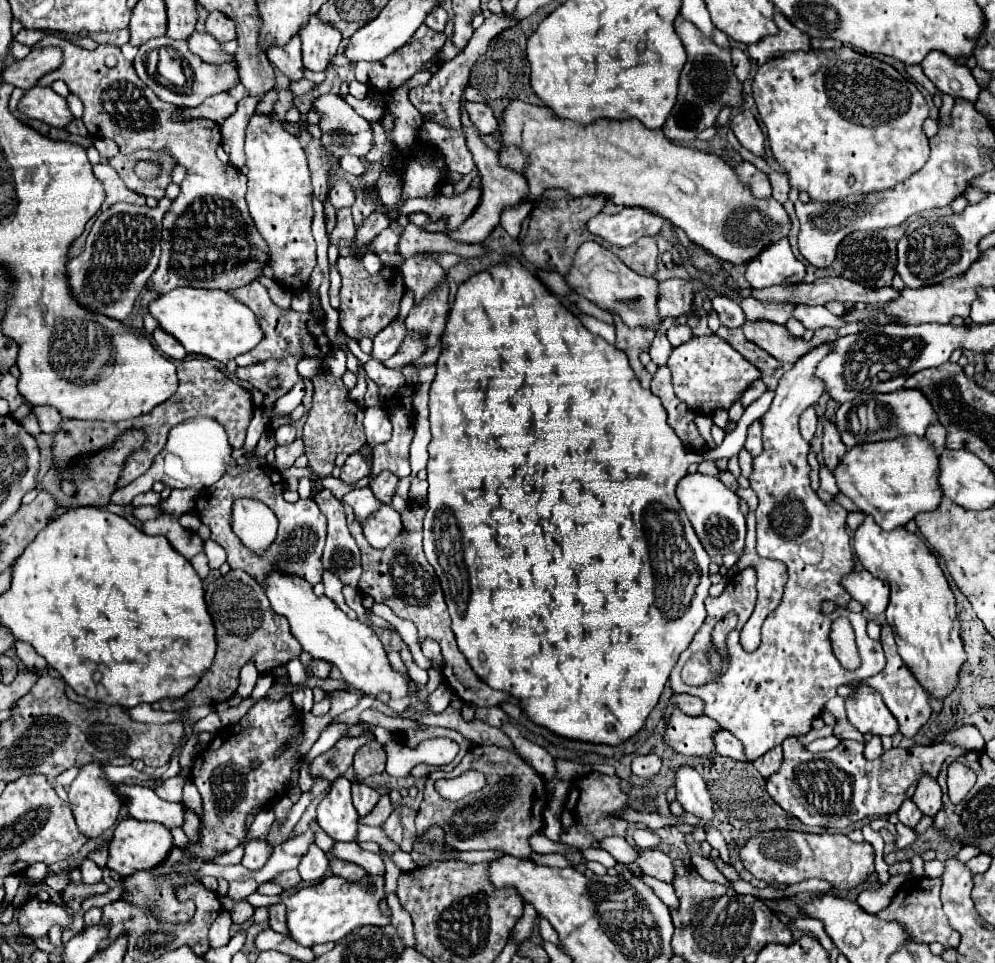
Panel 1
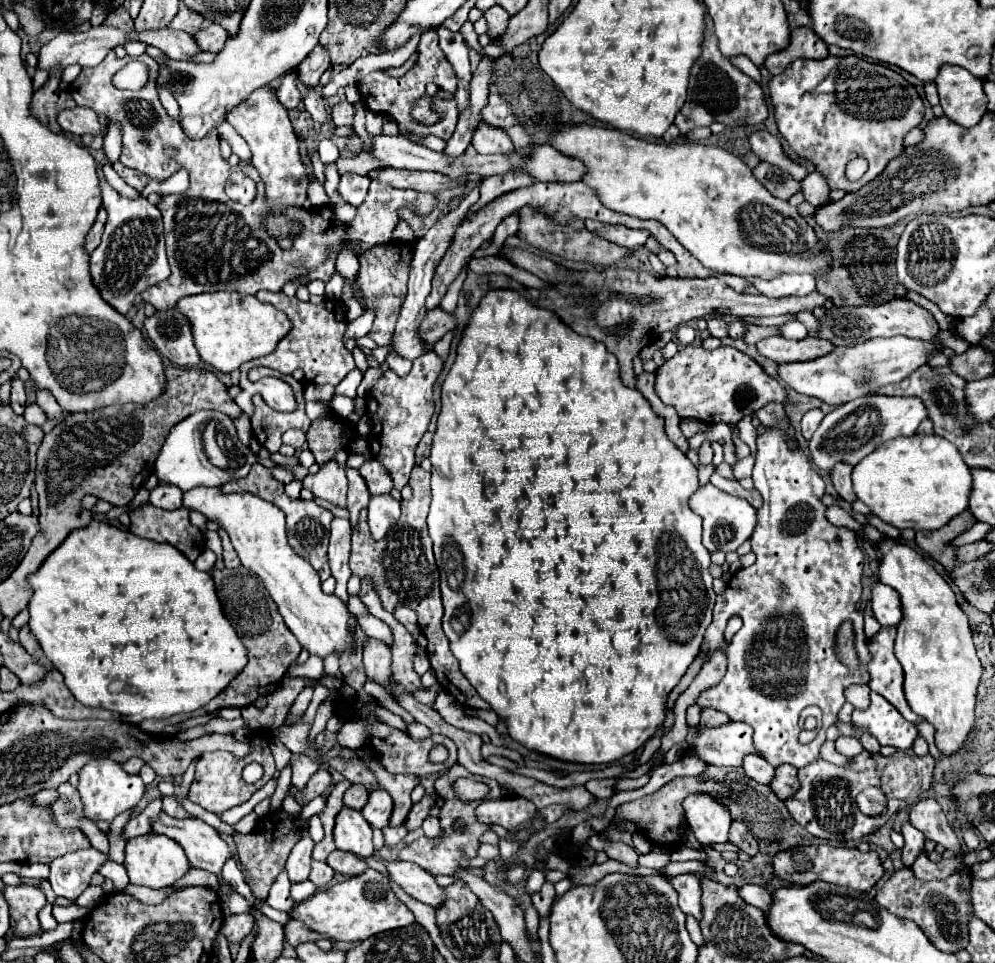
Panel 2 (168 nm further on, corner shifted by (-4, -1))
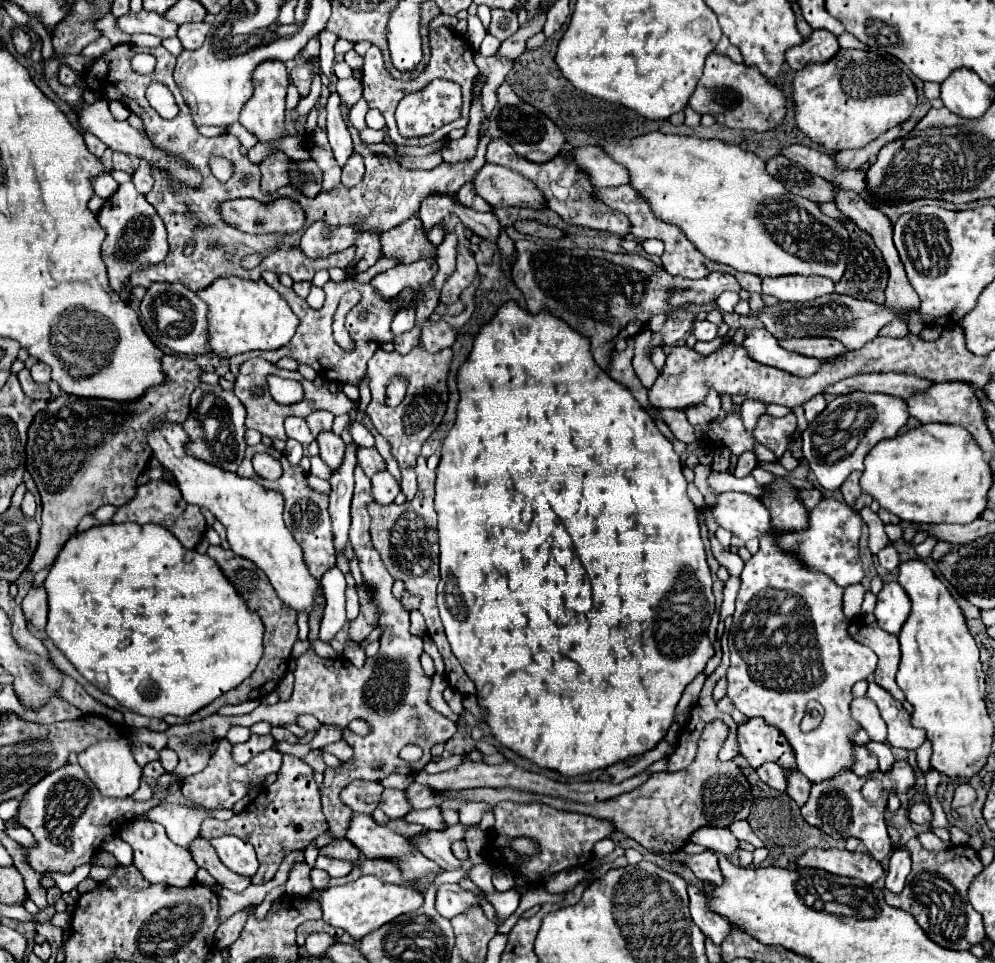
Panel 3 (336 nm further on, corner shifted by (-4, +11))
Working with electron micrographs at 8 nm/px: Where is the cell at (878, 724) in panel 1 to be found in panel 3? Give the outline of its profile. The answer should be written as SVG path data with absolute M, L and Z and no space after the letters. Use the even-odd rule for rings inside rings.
M871 682L867 690L867 698L871 698L877 704L881 718L887 724L887 732L889 732L887 740L891 746L903 750L917 750L925 742L925 732L911 726L909 712L903 708L899 700L893 700L893 696L885 692L885 688Z

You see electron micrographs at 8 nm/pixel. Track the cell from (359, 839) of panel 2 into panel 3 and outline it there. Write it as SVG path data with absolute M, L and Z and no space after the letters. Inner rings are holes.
M355 812L353 820L351 820L351 826L349 826L349 830L347 830L347 838L349 838L367 858L371 858L371 860L381 858L381 860L389 860L389 862L397 864L399 870L403 872L403 878L405 878L407 882L413 882L413 884L415 884L415 882L419 882L423 876L429 876L429 874L433 874L433 872L435 872L435 874L443 872L433 860L427 860L415 846L411 846L405 836L393 832L393 830L387 828L387 826L379 826L371 816L365 816L365 814Z

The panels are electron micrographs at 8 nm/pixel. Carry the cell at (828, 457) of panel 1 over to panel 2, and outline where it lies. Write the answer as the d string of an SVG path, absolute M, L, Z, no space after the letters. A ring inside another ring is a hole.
M835 464L833 472L829 472L829 476L831 476L831 482L833 482L837 494L841 498L845 498L847 502L853 502L855 492L851 488L851 468L849 468L849 464Z

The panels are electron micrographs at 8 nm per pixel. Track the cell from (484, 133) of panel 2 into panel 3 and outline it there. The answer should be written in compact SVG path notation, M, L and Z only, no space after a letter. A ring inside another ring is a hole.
M493 140L487 146L487 162L507 166L511 170L521 172L529 180L533 180L547 194L549 210L557 212L565 222L569 222L573 226L605 230L605 232L611 232L611 234L621 234L621 236L625 236L629 232L627 216L623 216L617 210L605 208L605 204L601 204L601 200L597 200L593 182L585 176L585 172L581 172L581 168L577 168L575 162L569 162L565 156L555 156L547 164L533 164L533 162L517 156L517 152L513 152L513 148L505 140Z

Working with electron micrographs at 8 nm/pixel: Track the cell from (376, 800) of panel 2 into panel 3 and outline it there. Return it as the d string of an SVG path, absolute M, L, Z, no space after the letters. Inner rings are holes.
M395 788L383 790L379 808L381 808L391 820L395 820L395 818L405 818L405 814L411 812L411 804L409 804L405 792L403 792L403 790L395 790Z

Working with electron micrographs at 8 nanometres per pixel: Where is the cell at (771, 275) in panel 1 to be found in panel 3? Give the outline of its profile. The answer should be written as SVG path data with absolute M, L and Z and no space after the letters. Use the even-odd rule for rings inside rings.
M781 276L763 280L763 294L771 294L781 302L809 302L833 292L835 284L823 276Z

